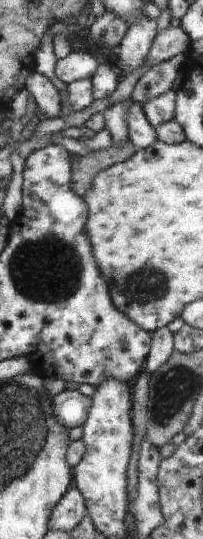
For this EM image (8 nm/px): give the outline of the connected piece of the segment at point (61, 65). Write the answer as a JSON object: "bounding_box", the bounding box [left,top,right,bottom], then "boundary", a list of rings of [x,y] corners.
{"bounding_box":[55,51,100,85],"boundary":[[[71,51],[65,58],[59,59],[55,64],[55,74],[66,85],[73,81],[92,78],[99,66],[100,59],[89,51]]]}

